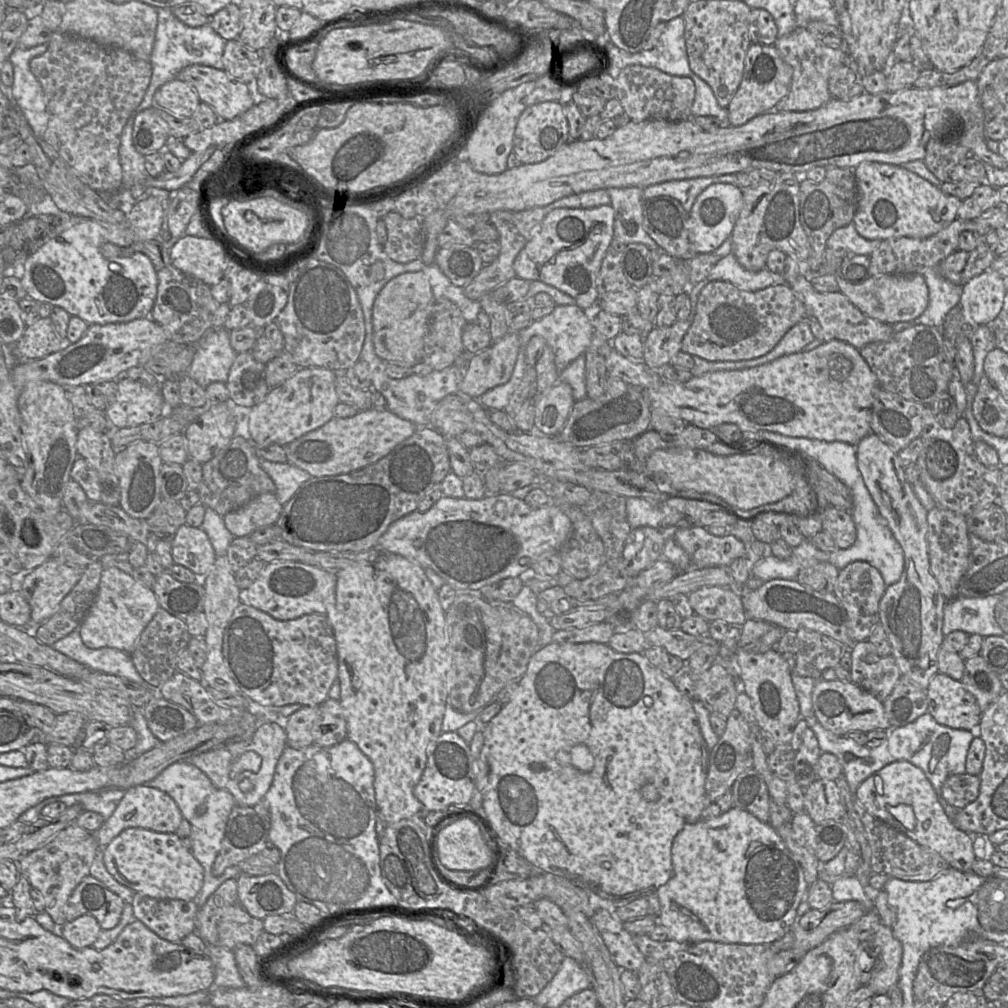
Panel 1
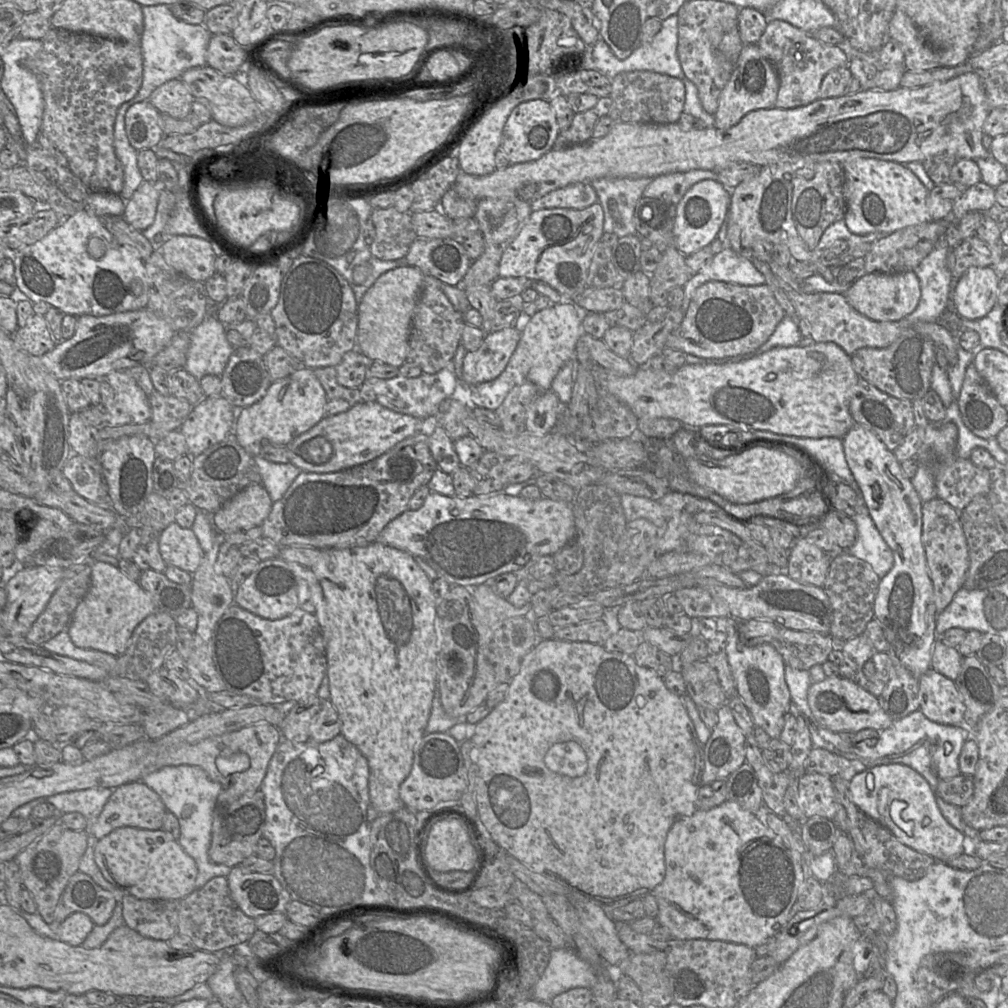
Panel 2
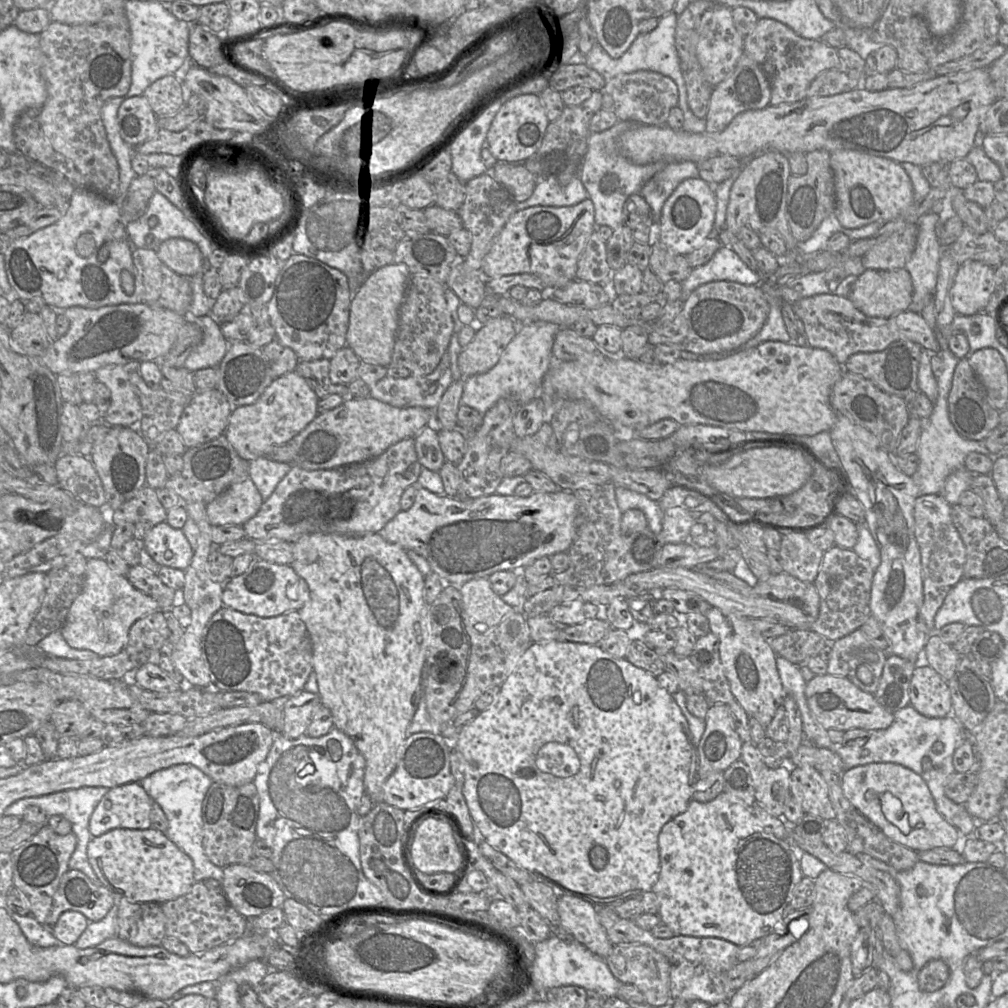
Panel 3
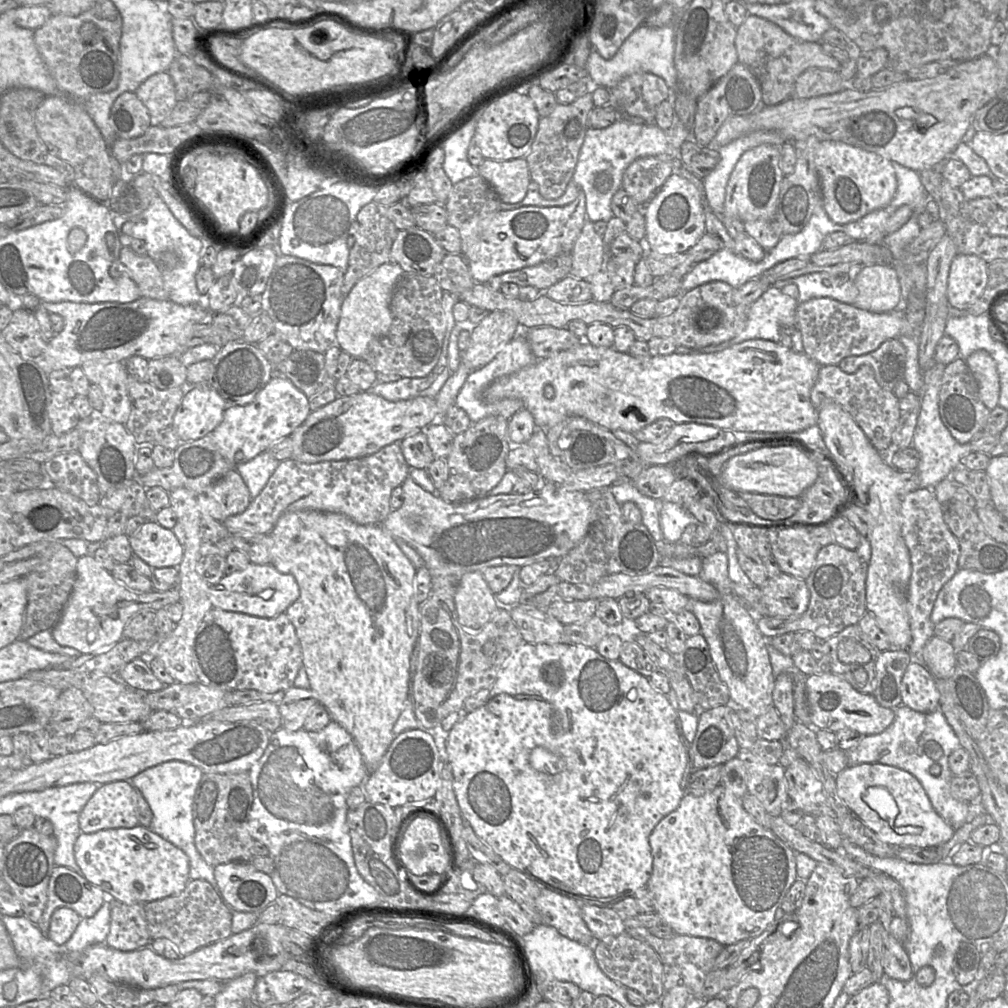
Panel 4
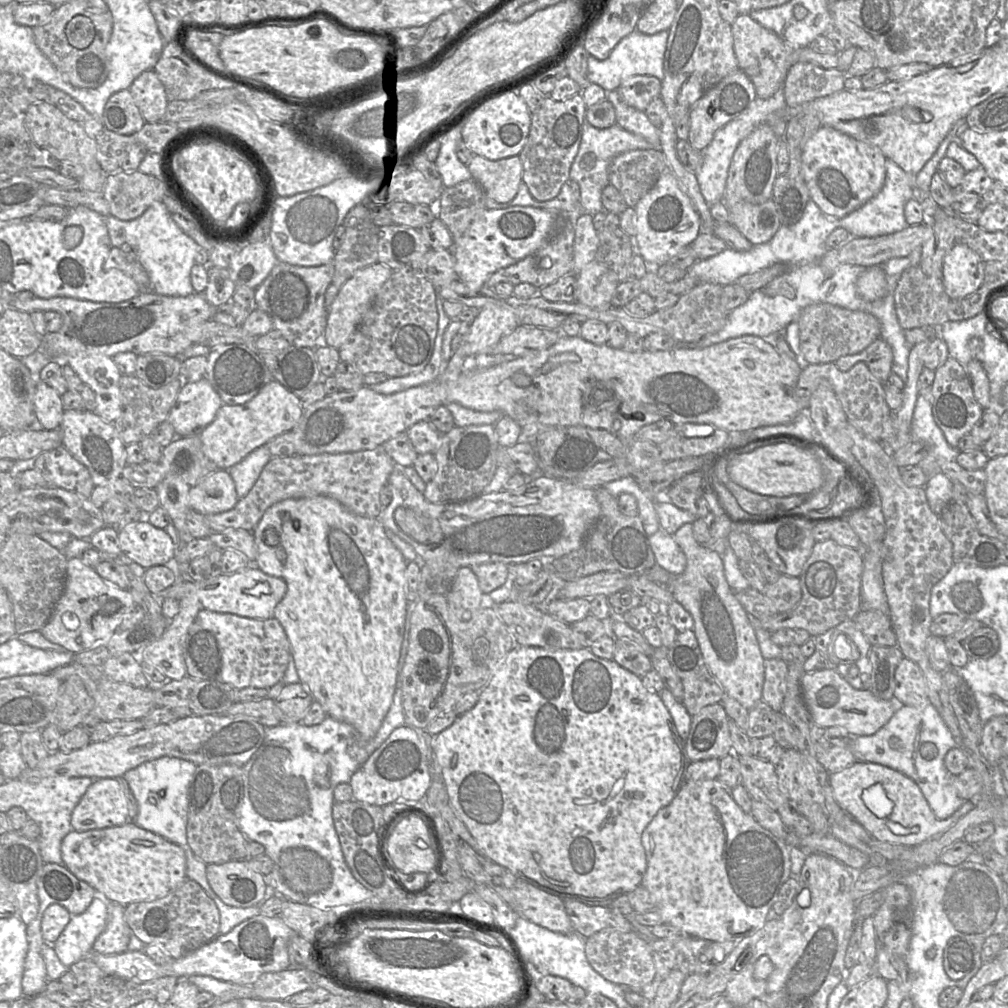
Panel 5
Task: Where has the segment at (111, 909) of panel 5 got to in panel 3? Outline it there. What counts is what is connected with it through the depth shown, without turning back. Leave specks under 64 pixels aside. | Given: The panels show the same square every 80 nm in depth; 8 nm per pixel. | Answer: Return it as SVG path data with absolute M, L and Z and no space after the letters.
M122 897L118 904L118 938L135 946L158 946L166 936L166 917L159 903L132 903Z

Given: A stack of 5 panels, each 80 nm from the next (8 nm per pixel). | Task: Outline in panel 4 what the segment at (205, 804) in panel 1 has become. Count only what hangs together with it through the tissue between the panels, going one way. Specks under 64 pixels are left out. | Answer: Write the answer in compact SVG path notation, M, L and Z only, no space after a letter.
M168 761L142 771L131 779L131 783L147 801L153 813L149 829L187 855L190 880L205 880L217 889L214 867L203 859L195 846L192 805L197 785L203 774L198 767L186 762Z

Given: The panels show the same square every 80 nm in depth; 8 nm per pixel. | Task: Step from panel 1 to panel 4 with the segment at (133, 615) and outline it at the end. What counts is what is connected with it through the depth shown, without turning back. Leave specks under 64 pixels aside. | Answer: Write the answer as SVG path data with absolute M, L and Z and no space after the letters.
M85 555L78 558L73 590L51 634L61 646L74 648L82 654L97 653L123 638L124 627L133 615L141 611L157 611L179 600L178 588L168 591L132 591L119 583L93 556Z

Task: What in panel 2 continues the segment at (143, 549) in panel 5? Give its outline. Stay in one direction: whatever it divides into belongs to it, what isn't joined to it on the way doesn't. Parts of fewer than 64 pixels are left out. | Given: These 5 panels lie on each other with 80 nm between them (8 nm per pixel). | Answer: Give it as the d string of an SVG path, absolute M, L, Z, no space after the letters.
M177 523L168 525L157 537L160 554L168 566L193 574L203 559L203 549L193 532Z

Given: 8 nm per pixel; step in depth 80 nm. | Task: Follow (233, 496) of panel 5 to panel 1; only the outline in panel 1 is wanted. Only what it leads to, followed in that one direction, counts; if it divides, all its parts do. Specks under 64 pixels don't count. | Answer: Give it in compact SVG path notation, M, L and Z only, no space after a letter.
M260 494L242 507L225 514L224 524L234 537L247 537L257 529L275 525L282 507L275 494Z

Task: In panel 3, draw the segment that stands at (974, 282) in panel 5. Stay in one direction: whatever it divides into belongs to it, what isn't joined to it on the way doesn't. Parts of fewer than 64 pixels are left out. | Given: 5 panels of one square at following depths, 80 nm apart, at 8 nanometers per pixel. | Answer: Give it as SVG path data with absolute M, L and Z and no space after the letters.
M976 260L960 264L951 288L955 311L963 315L983 312L994 286L994 267Z

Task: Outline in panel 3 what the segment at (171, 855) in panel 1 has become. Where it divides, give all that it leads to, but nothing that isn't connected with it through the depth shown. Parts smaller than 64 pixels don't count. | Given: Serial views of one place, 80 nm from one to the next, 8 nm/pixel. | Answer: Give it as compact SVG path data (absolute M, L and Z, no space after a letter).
M152 828L114 829L93 837L87 856L102 885L132 903L163 904L185 895L195 883L190 857L163 832Z

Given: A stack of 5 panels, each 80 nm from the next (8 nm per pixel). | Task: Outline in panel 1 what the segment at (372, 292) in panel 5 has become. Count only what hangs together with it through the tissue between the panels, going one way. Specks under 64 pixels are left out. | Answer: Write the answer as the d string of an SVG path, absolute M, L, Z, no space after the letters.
M423 271L405 272L389 280L377 295L372 311L372 341L376 355L385 362L411 368L423 358L424 337L435 298Z

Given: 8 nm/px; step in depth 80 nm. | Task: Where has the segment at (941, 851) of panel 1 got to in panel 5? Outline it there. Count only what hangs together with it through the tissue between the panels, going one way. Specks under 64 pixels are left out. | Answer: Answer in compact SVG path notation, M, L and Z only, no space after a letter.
M856 761L830 774L829 785L840 807L857 820L877 840L915 847L952 827L974 807L975 801L964 801L951 816L939 820L914 780L887 766Z

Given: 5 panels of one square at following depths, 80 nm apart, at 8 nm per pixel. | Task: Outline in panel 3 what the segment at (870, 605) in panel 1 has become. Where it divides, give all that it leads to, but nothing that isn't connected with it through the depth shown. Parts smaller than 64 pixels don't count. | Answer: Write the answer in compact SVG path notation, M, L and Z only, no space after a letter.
M834 545L825 551L813 582L820 596L819 616L809 629L831 642L860 629L871 615L869 604L874 571L869 562L859 557L853 549Z

